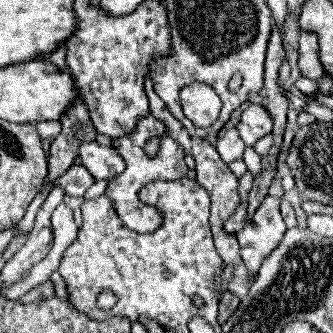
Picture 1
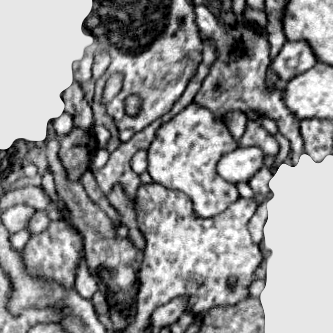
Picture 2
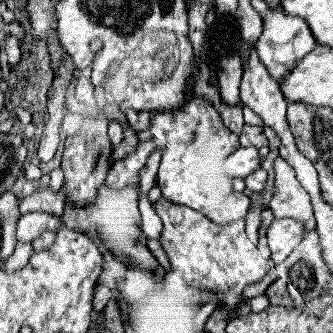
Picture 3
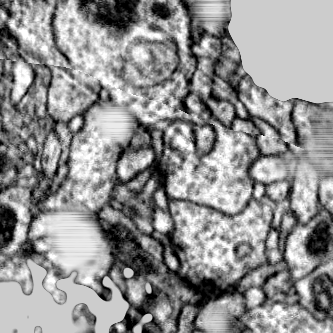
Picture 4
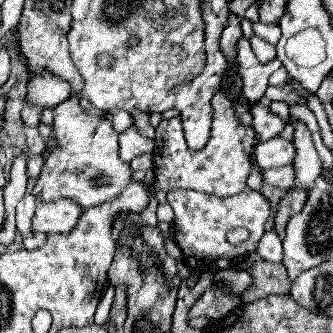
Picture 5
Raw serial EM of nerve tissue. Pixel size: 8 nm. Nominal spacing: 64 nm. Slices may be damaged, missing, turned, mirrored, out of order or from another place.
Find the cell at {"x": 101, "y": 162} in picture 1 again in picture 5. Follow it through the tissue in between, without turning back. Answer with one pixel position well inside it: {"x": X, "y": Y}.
{"x": 270, "y": 153}

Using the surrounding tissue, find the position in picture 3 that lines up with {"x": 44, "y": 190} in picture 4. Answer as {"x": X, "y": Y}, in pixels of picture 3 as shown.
{"x": 38, "y": 188}

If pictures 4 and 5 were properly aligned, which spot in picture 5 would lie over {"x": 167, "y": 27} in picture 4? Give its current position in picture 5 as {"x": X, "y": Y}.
{"x": 180, "y": 42}

